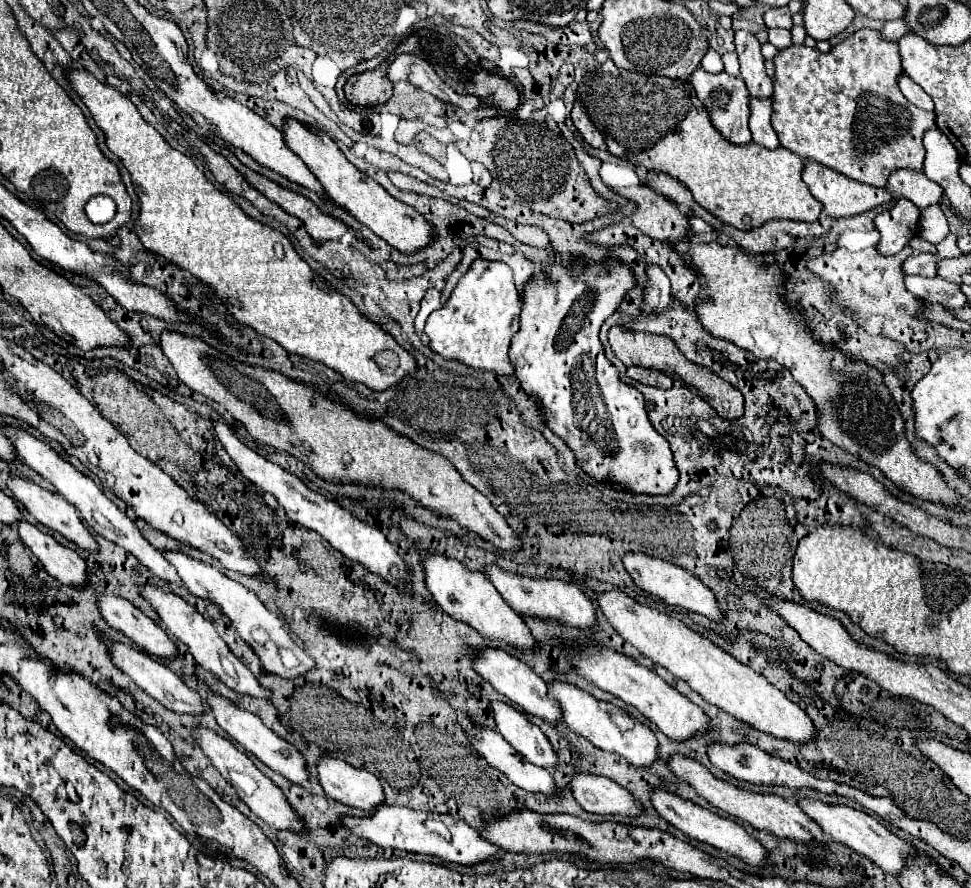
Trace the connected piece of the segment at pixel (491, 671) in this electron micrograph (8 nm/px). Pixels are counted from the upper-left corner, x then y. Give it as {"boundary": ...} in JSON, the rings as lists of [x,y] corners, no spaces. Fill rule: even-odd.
{"boundary":[[[489,648],[489,650],[479,652],[479,654],[473,658],[473,662],[475,662],[475,670],[477,670],[487,682],[491,682],[491,686],[493,686],[497,692],[501,692],[503,696],[507,696],[511,702],[515,702],[519,708],[523,708],[527,714],[537,716],[537,718],[541,718],[541,720],[545,720],[545,722],[549,722],[549,724],[559,724],[559,722],[563,722],[563,714],[561,714],[563,708],[559,706],[559,702],[557,702],[553,696],[549,696],[549,692],[547,692],[547,682],[545,682],[541,676],[537,676],[525,662],[521,662],[521,660],[517,660],[515,656],[507,654],[505,650],[497,650],[497,648]]]}

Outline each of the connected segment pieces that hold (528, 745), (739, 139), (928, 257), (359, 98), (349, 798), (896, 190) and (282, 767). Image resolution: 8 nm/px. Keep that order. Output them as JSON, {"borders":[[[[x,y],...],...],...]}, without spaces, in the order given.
{"borders":[[[[491,702],[489,706],[495,712],[497,732],[517,752],[521,752],[525,760],[543,768],[555,768],[559,764],[559,758],[547,736],[539,730],[539,726],[529,722],[523,712],[505,702]]],[[[697,68],[691,76],[691,84],[697,92],[697,98],[703,102],[703,106],[709,112],[711,124],[719,130],[719,134],[729,140],[731,144],[743,146],[751,142],[751,132],[749,132],[749,92],[745,90],[745,82],[741,82],[741,76],[729,76],[727,72],[719,74],[709,74],[703,68]]],[[[915,254],[903,262],[903,274],[917,274],[917,276],[937,276],[933,254]]],[[[387,62],[375,70],[353,74],[345,82],[345,96],[355,106],[377,106],[385,104],[391,94],[391,82],[385,76]]],[[[321,758],[317,772],[325,794],[341,804],[371,812],[385,802],[381,782],[367,770],[353,768],[343,760]]],[[[895,170],[887,180],[887,190],[897,198],[903,196],[913,202],[919,210],[939,204],[943,190],[935,182],[931,182],[923,172],[915,170]]],[[[209,692],[207,704],[211,706],[211,710],[215,712],[217,724],[237,742],[241,744],[245,750],[249,750],[251,754],[257,756],[257,760],[261,760],[265,766],[269,766],[273,772],[279,772],[281,776],[285,776],[289,782],[303,786],[305,782],[309,782],[309,772],[307,772],[307,762],[301,756],[301,752],[287,740],[283,740],[281,736],[277,736],[271,728],[267,728],[255,714],[235,708],[229,700],[225,700],[223,696],[217,696],[213,692]]]]}

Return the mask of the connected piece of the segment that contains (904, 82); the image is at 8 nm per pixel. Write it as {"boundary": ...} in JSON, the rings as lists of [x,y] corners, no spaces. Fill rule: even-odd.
{"boundary":[[[903,74],[899,78],[899,88],[901,92],[905,94],[905,98],[915,104],[917,108],[921,110],[927,110],[927,112],[933,112],[933,100],[929,98],[929,94],[925,94],[925,90],[921,90],[921,86],[917,86],[913,80],[909,80],[907,74]]]}

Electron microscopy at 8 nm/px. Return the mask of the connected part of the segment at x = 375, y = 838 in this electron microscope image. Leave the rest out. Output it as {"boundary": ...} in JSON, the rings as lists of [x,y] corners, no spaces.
{"boundary":[[[381,806],[375,814],[367,818],[343,818],[343,826],[347,826],[353,834],[381,846],[381,848],[399,848],[415,854],[429,854],[443,858],[447,862],[473,866],[479,862],[487,862],[499,858],[505,850],[497,844],[485,840],[475,828],[471,828],[465,820],[445,820],[445,818],[425,818],[423,810],[411,810],[403,806]]]}

